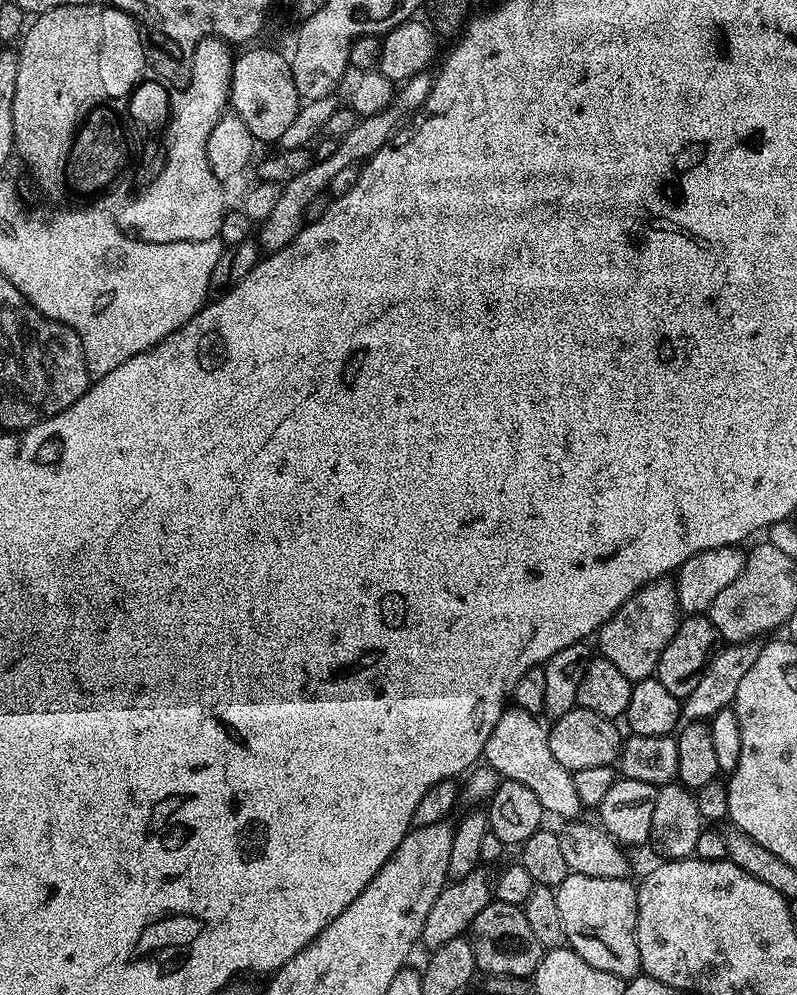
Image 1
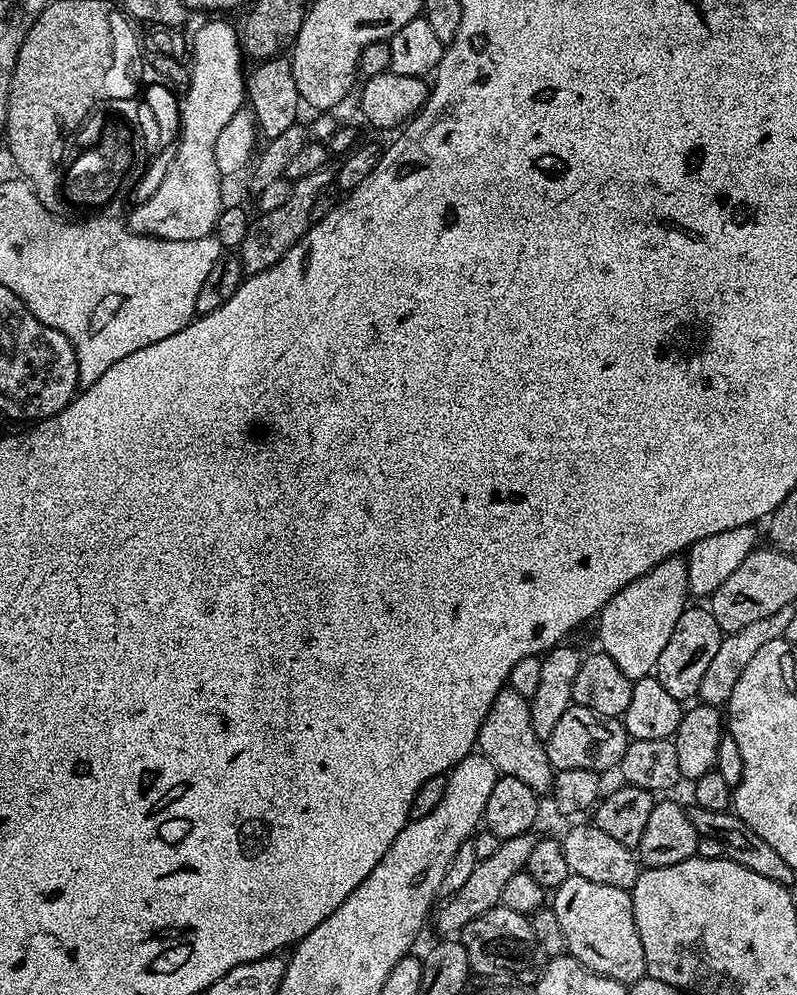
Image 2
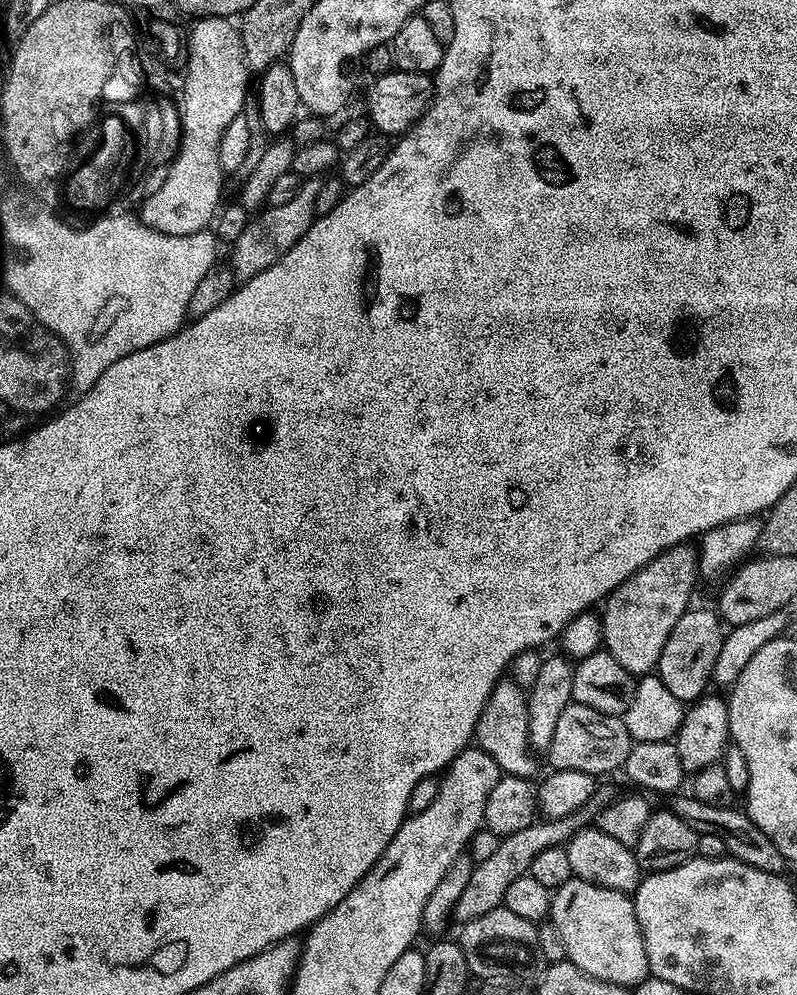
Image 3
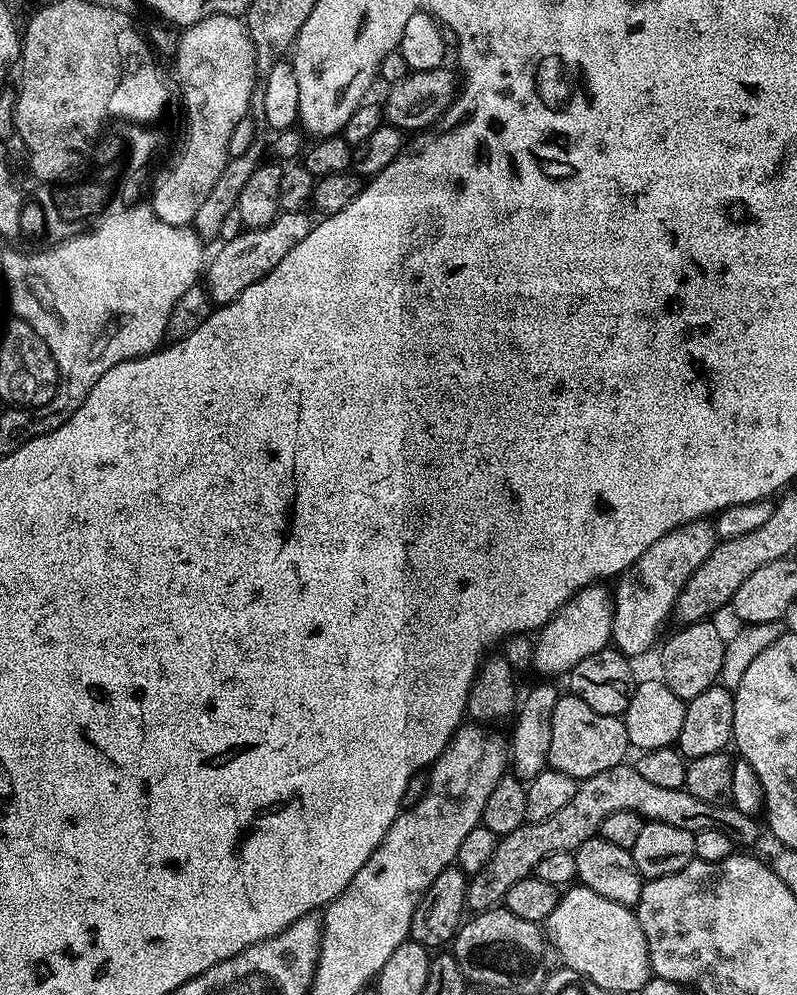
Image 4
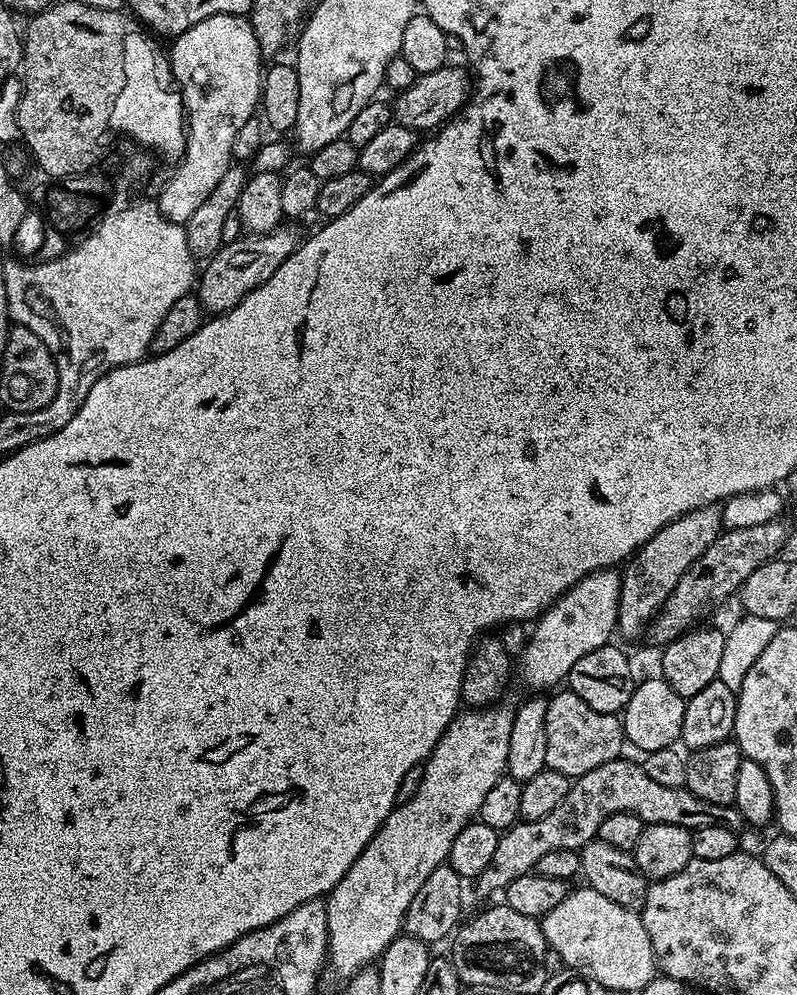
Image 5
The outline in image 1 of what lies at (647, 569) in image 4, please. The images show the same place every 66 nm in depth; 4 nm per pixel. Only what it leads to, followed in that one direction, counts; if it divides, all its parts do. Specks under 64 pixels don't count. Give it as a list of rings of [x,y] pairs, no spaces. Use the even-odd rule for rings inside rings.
[[[672,578],[651,580],[639,588],[634,595],[600,627],[599,655],[614,662],[630,681],[646,680],[655,673],[662,650],[674,638],[676,627],[682,619],[680,602],[676,593],[676,582]]]

